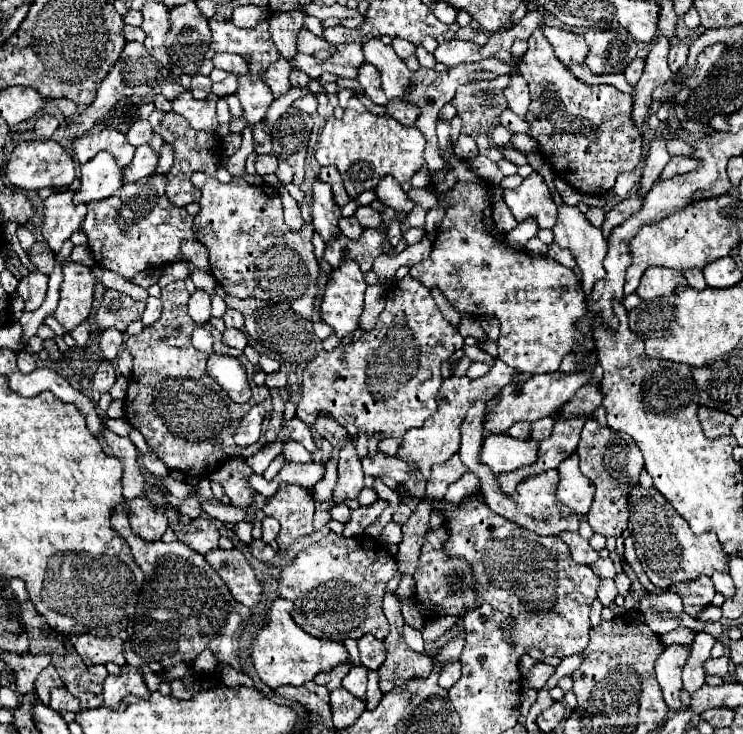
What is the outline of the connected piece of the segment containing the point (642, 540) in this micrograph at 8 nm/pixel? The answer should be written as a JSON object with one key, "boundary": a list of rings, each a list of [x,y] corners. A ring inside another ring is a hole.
{"boundary":[[[635,484],[631,490],[627,530],[631,532],[643,570],[657,588],[665,590],[677,580],[693,580],[693,576],[701,574],[711,576],[713,570],[727,572],[725,552],[721,550],[721,544],[713,532],[693,534],[687,520],[677,516],[671,504],[655,488],[643,488],[641,484]]]}

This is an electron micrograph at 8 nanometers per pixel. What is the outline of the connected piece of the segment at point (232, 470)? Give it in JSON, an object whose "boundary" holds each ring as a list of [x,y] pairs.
{"boundary":[[[231,458],[221,468],[217,468],[217,472],[213,472],[213,476],[209,476],[209,478],[223,486],[223,490],[231,498],[233,506],[251,506],[253,498],[257,494],[249,484],[251,474],[253,474],[253,470],[243,460]]]}

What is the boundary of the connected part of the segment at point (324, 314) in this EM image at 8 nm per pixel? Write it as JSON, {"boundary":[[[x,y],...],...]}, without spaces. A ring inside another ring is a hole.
{"boundary":[[[345,260],[341,268],[331,272],[323,292],[321,318],[335,330],[337,338],[343,340],[359,326],[365,288],[365,272],[355,260]]]}

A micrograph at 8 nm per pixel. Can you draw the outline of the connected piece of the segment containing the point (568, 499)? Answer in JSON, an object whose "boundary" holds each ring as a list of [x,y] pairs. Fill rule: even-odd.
{"boundary":[[[577,454],[569,456],[565,462],[561,462],[557,470],[559,470],[557,500],[563,502],[573,512],[585,516],[593,504],[595,486],[587,476],[581,474],[579,456]]]}

